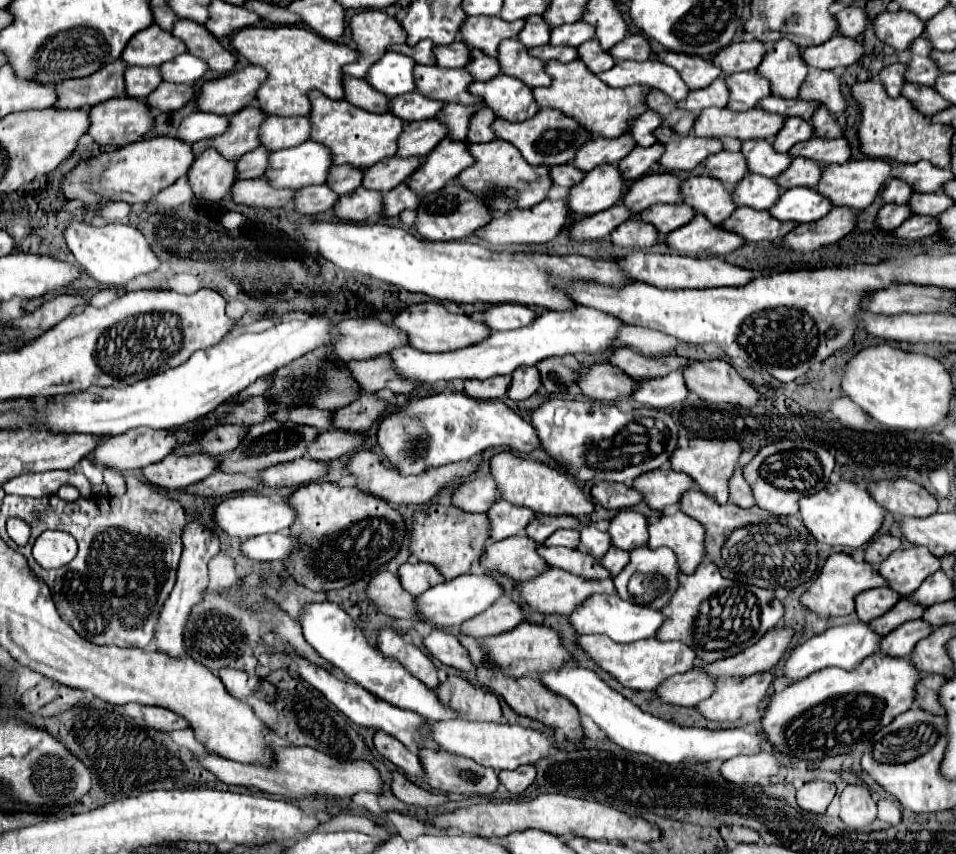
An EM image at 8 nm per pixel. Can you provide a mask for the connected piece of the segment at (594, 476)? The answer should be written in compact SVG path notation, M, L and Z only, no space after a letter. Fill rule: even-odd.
M550 399L532 413L530 423L542 447L578 481L632 483L648 471L666 467L678 449L678 425L662 409L640 407L626 413L600 401Z

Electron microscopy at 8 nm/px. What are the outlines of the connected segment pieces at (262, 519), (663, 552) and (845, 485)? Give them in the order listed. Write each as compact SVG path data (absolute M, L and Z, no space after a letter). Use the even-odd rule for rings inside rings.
M242 493L242 495L230 497L230 499L222 501L216 507L216 513L214 513L216 525L222 527L230 537L240 537L242 541L244 539L250 539L250 537L256 537L256 535L264 535L264 533L288 531L294 525L294 519L296 517L298 515L296 515L294 507L290 505L290 501L286 501L282 497L260 495L260 493L256 493L256 495Z
M638 547L630 553L630 563L614 577L614 585L618 589L618 595L622 599L633 602L631 595L628 593L627 585L632 573L660 573L668 589L661 597L653 600L648 606L654 609L662 609L670 603L676 587L678 587L678 577L680 577L680 567L678 567L678 557L674 551L660 547L660 549L650 549L650 547Z
M838 481L836 485L828 485L816 495L806 495L800 499L800 519L806 523L808 531L818 539L818 543L826 543L832 547L850 547L858 549L866 545L876 531L882 527L884 509L870 497L870 491L854 481Z

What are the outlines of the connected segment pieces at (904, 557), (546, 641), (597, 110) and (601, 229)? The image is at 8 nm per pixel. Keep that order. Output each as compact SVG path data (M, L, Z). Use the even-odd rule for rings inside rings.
M908 547L894 551L882 565L878 573L890 583L894 591L902 597L912 595L926 577L940 569L940 559L926 547Z
M520 623L514 631L508 631L504 635L494 635L482 639L484 649L488 651L488 657L494 659L506 675L510 677L524 677L524 675L540 675L548 673L560 667L566 667L568 663L576 663L572 653L564 647L562 637L556 629L546 627L546 625L536 625L536 623Z
M576 59L570 63L560 63L560 61L550 61L546 63L550 67L550 75L554 75L554 83L550 87L536 87L534 89L534 99L538 99L538 105L558 109L574 119L578 119L588 131L598 133L602 137L620 137L630 131L630 121L636 119L638 115L648 111L646 105L646 95L650 87L634 85L626 89L614 89L598 79L584 61Z
M616 203L608 211L600 211L590 215L570 227L570 237L584 241L584 239L608 239L610 233L628 219L636 219L638 215L632 213L624 203Z

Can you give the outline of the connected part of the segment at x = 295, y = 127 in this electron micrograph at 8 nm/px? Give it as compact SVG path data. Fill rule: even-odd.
M270 115L260 127L260 141L264 147L278 151L296 147L310 139L312 121L310 117L276 117Z

